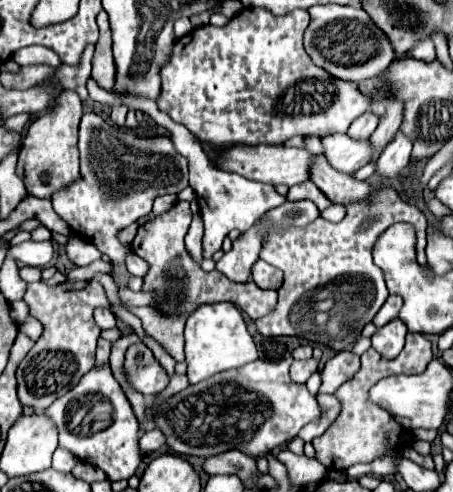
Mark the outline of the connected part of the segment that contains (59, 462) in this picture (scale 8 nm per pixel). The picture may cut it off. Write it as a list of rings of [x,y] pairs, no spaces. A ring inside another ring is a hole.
[[[57,448],[55,450],[55,454],[53,454],[53,468],[57,472],[71,474],[71,470],[75,468],[75,464],[77,464],[77,458],[71,452],[65,452],[63,448]]]

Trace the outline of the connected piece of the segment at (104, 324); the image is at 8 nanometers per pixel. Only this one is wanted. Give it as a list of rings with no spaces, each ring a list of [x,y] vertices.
[[[99,308],[97,312],[95,312],[95,322],[97,322],[97,326],[99,328],[103,328],[103,330],[107,330],[107,328],[115,328],[115,324],[117,324],[117,318],[115,318],[115,314],[109,310],[109,308]]]

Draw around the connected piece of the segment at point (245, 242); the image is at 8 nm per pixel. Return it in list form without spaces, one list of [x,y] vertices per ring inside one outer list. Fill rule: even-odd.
[[[253,226],[249,232],[241,234],[239,240],[233,242],[231,252],[227,252],[217,262],[217,270],[233,282],[247,282],[251,278],[251,266],[259,258],[259,250],[261,250],[261,236],[257,232],[257,226]]]

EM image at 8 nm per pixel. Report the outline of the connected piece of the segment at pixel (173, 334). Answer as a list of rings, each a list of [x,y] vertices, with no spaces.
[[[149,306],[133,307],[131,312],[142,320],[146,334],[155,339],[177,362],[185,360],[185,316],[169,316]]]

